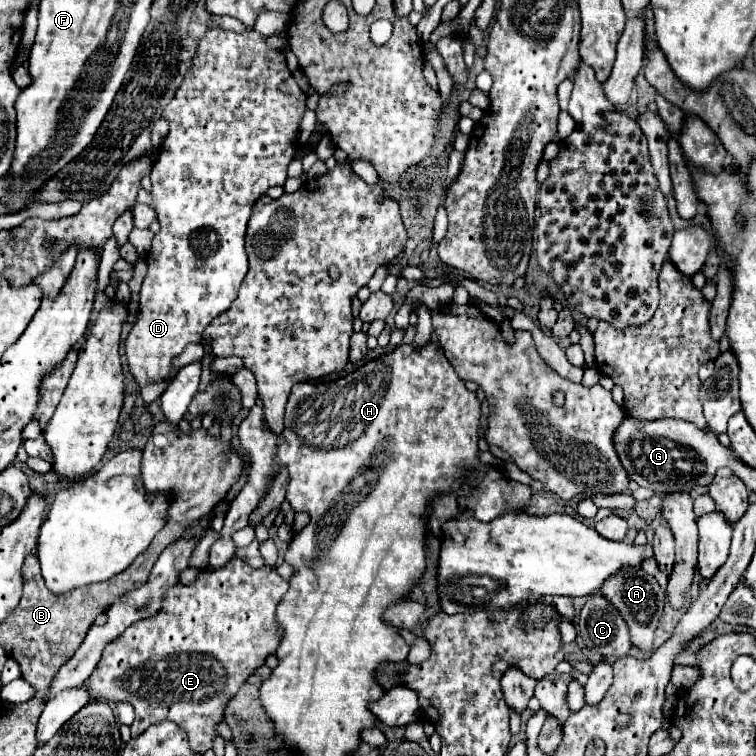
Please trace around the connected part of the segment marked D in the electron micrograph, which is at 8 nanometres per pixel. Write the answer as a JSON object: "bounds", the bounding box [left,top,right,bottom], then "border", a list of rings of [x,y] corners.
{"bounds":[126,28,306,386],"border":[[[212,28],[212,30],[206,32],[206,36],[202,36],[202,40],[196,48],[196,56],[192,60],[192,66],[186,72],[186,76],[184,76],[184,80],[178,88],[178,94],[172,98],[172,102],[162,112],[162,118],[168,120],[170,130],[168,130],[168,136],[164,138],[164,142],[160,146],[160,156],[158,156],[158,160],[152,168],[152,174],[150,174],[150,180],[154,184],[152,198],[154,198],[154,204],[158,206],[158,220],[160,220],[162,228],[154,236],[152,250],[150,250],[148,260],[146,260],[148,274],[146,274],[146,280],[142,284],[142,292],[140,292],[140,298],[142,298],[140,300],[140,306],[142,306],[140,316],[136,318],[136,324],[132,326],[132,332],[128,334],[128,340],[126,340],[128,366],[130,366],[130,372],[132,372],[132,376],[136,378],[136,382],[140,386],[144,386],[148,382],[154,382],[154,380],[164,380],[168,376],[170,368],[172,368],[172,358],[178,356],[186,348],[186,344],[190,344],[190,342],[200,344],[204,328],[216,316],[226,312],[230,308],[230,304],[236,300],[238,288],[240,288],[240,284],[242,284],[246,272],[248,272],[248,260],[246,260],[246,250],[244,250],[244,234],[246,234],[246,224],[248,224],[248,218],[250,218],[252,204],[262,194],[266,194],[266,190],[270,186],[282,186],[284,184],[288,164],[296,156],[296,134],[298,134],[298,126],[300,126],[300,120],[302,120],[304,112],[306,112],[306,92],[292,78],[292,74],[286,66],[284,54],[266,44],[266,36],[262,36],[256,30],[246,30],[246,32],[238,34],[238,32],[226,32],[226,30],[220,30],[220,28]]]}

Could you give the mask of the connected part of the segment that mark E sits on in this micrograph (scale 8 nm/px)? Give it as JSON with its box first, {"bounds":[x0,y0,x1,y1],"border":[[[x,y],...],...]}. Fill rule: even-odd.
{"bounds":[86,556,288,754],"border":[[[236,556],[222,568],[206,566],[192,584],[176,584],[170,588],[156,616],[134,622],[122,636],[106,646],[94,674],[86,680],[92,698],[102,696],[114,702],[130,702],[136,710],[134,726],[140,732],[160,720],[174,720],[188,732],[190,748],[204,754],[218,736],[216,726],[222,722],[222,712],[230,698],[236,696],[246,676],[264,666],[266,658],[278,650],[282,628],[276,624],[276,606],[286,592],[288,582],[278,576],[274,566],[254,570]]]}

